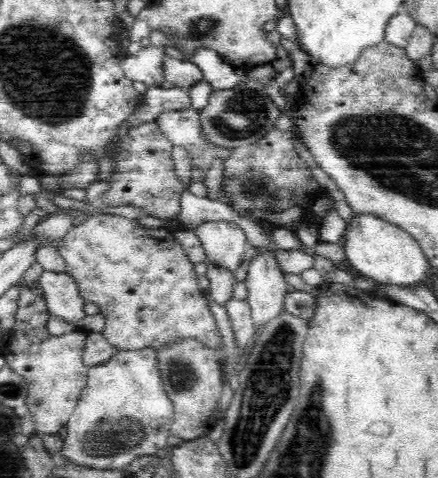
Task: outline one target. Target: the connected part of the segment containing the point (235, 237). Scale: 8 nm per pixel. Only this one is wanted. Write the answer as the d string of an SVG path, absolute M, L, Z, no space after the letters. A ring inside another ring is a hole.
M231 220L205 221L194 232L204 248L206 261L227 267L231 273L241 266L248 240L237 223Z

